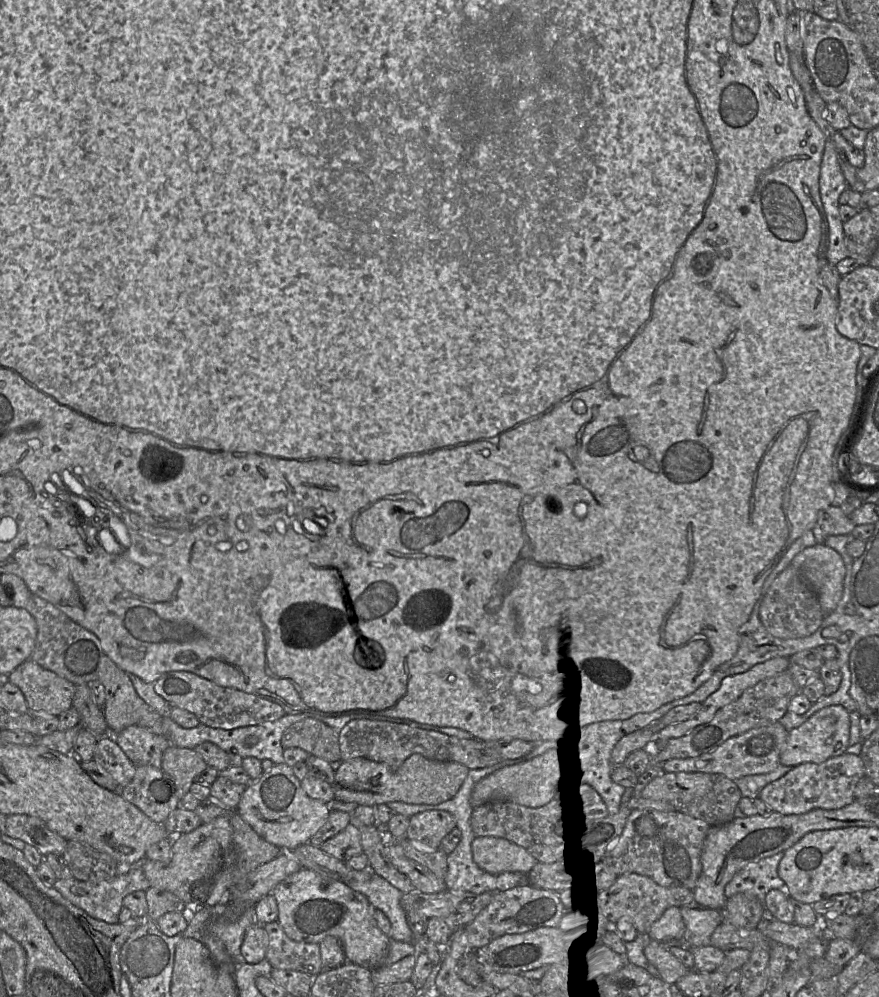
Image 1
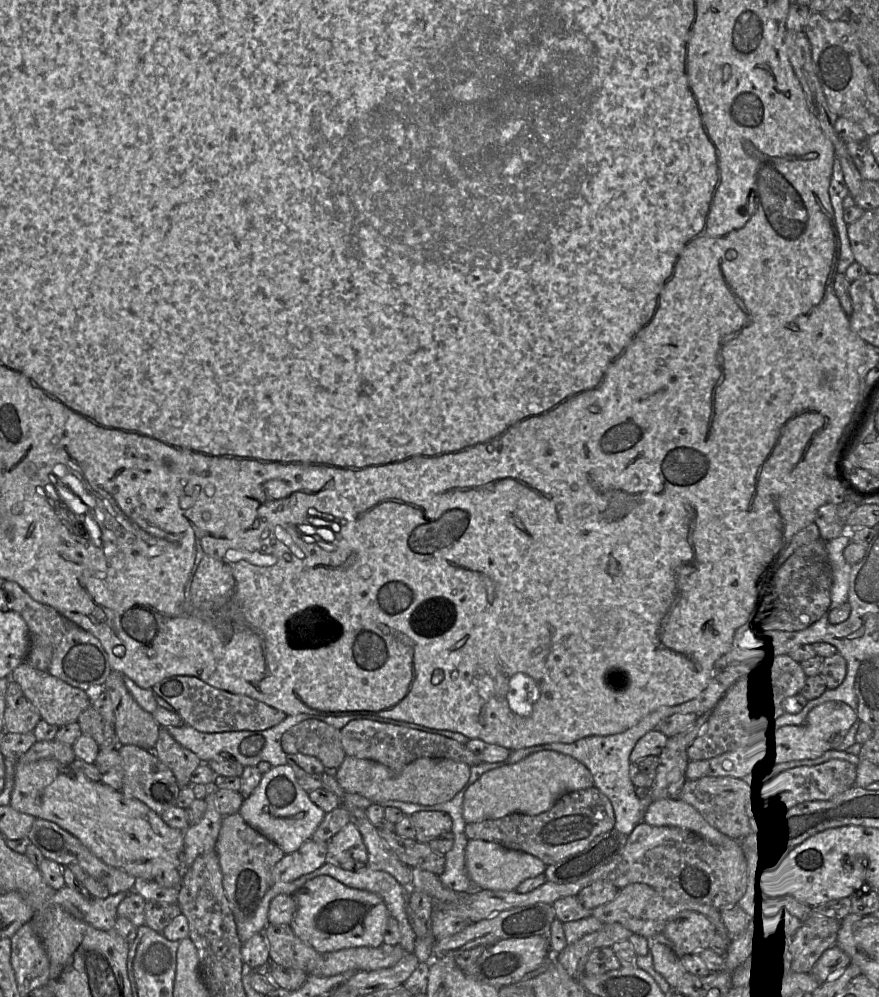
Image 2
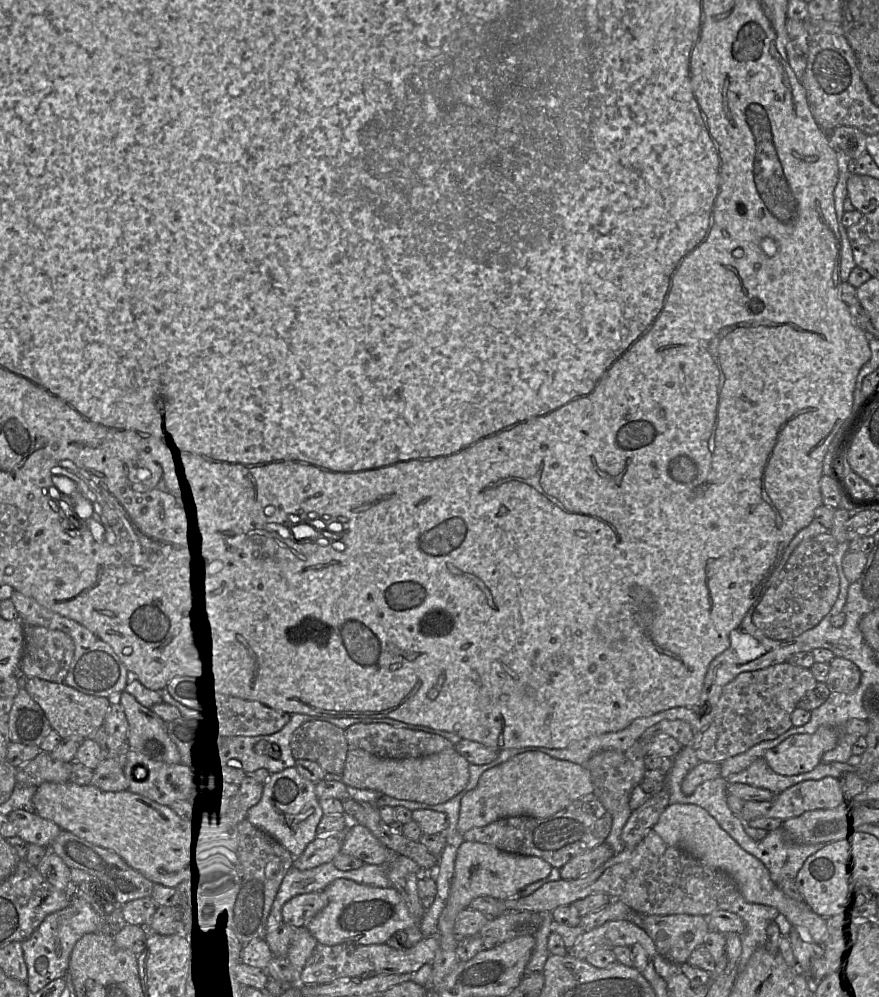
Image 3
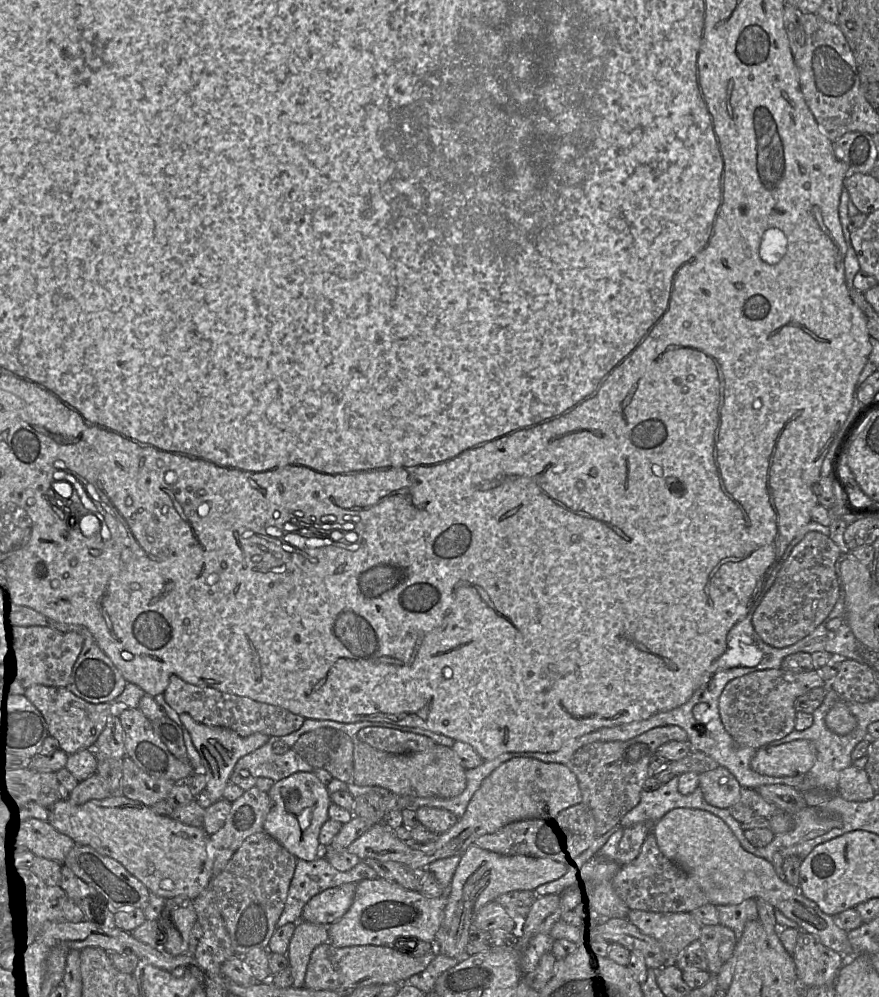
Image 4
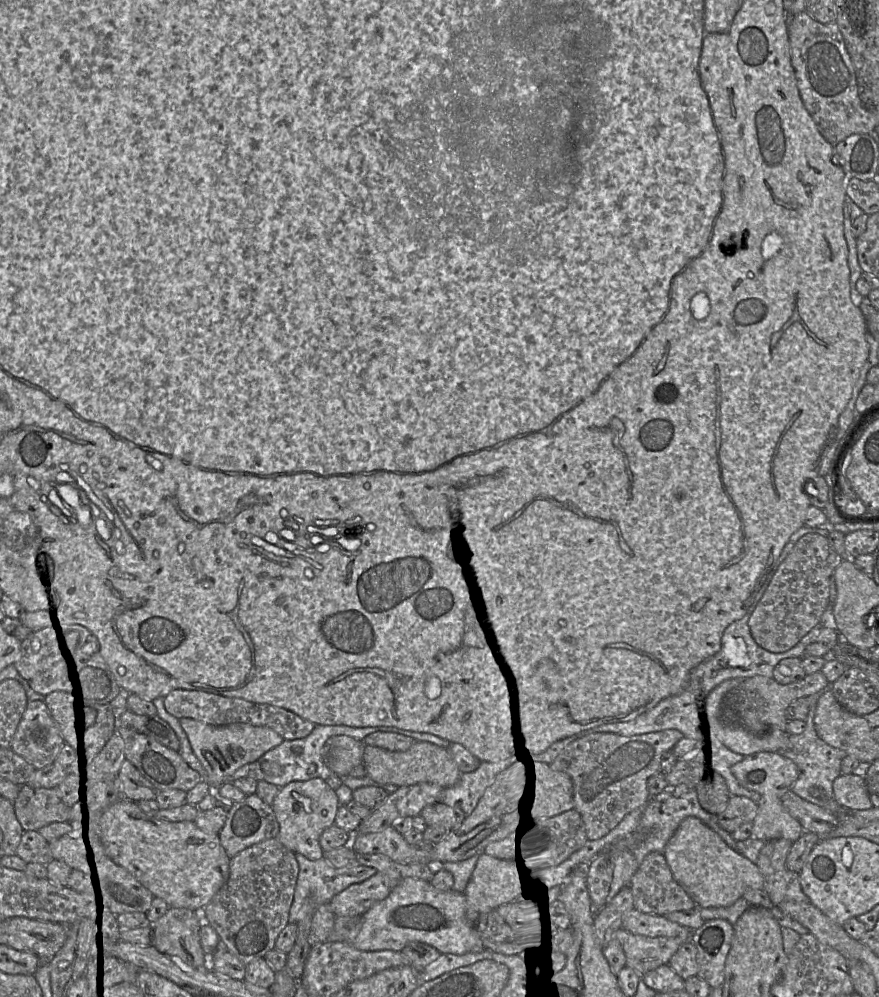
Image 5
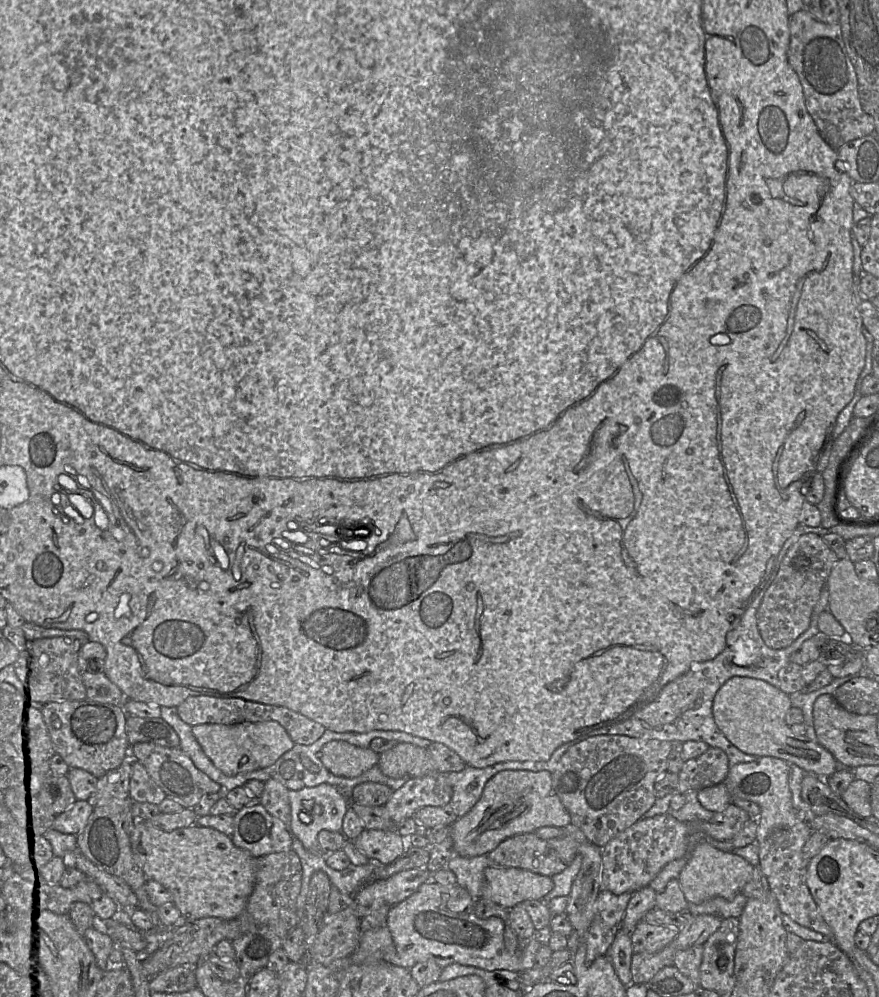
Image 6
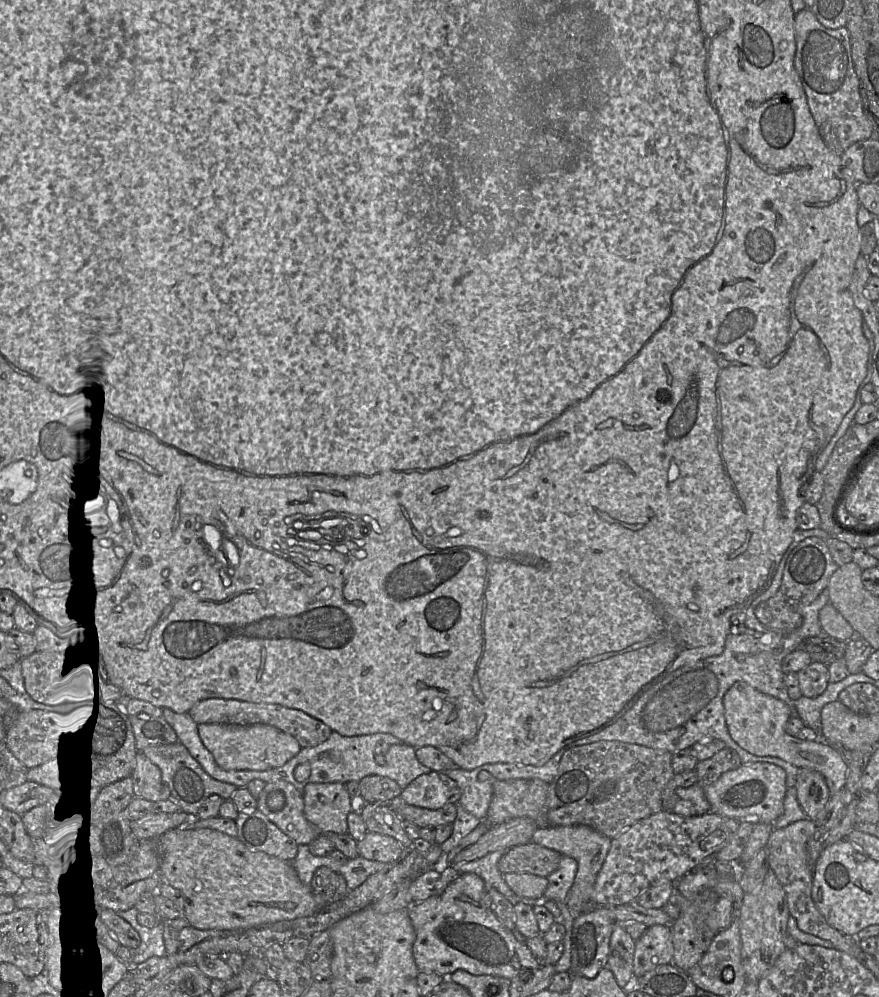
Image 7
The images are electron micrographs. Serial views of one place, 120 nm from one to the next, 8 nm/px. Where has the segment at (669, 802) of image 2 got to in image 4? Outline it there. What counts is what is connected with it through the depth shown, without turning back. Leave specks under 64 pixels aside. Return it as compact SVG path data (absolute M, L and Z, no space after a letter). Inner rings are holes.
M674 808L652 826L661 853L691 877L706 895L709 904L715 906L737 905L748 899L764 899L787 918L799 925L802 931L814 935L823 945L849 959L858 955L851 945L847 931L840 928L834 918L822 912L818 905L804 897L799 887L789 885L778 877L771 862L747 852L729 826L719 817L701 809Z

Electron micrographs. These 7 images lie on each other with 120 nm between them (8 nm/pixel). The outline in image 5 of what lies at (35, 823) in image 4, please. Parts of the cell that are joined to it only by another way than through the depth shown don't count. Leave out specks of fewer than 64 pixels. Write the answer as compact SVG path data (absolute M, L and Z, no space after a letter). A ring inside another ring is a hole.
M68 834L61 836L48 842L48 846L51 858L92 879L95 860L89 855L77 835Z

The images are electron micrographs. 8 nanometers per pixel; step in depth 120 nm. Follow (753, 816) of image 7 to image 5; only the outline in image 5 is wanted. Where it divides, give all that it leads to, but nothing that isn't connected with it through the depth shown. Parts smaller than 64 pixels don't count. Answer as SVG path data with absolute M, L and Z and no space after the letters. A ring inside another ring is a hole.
M758 752L735 764L733 772L742 786L761 794L751 837L763 841L787 839L794 842L798 840L804 833L804 829L800 822L788 813L781 801L784 792L791 789L800 775L797 765L780 753Z

